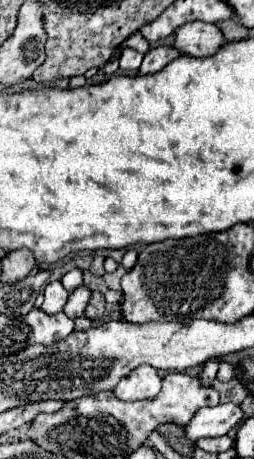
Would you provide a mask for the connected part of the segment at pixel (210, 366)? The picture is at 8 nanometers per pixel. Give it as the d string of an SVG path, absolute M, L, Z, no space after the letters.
M212 358L212 362L206 362L204 364L204 370L202 370L202 384L212 384L212 380L216 378L216 372L218 372L218 362L220 358Z

